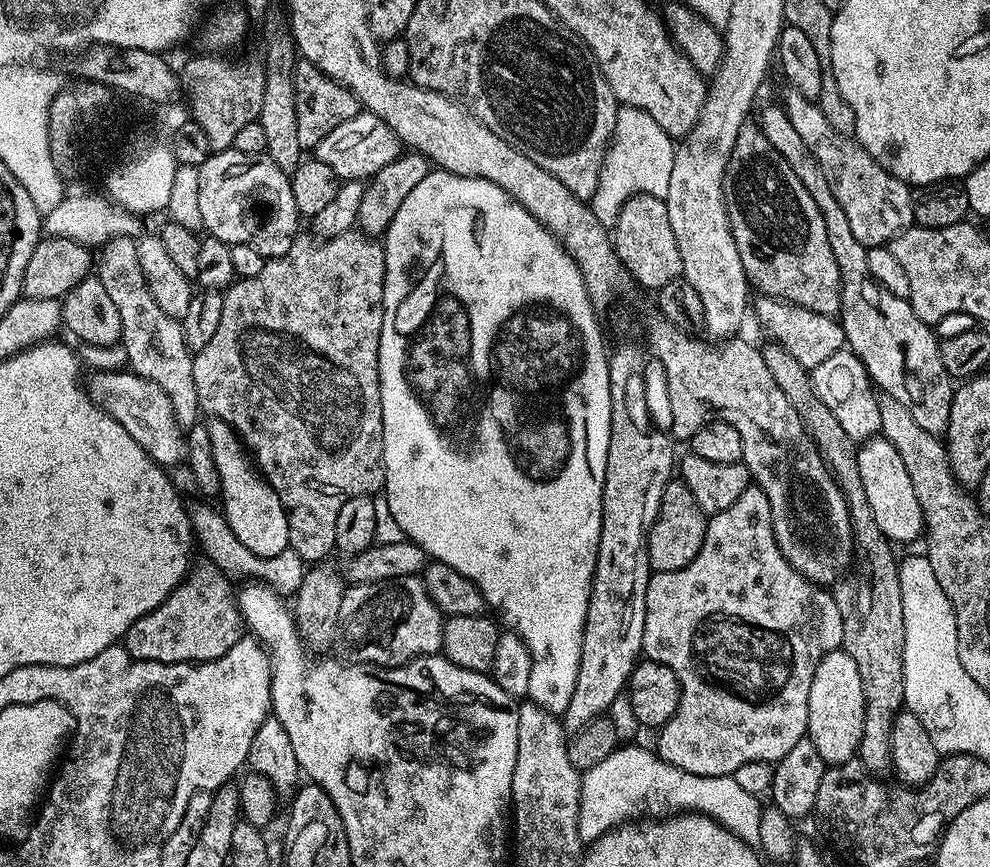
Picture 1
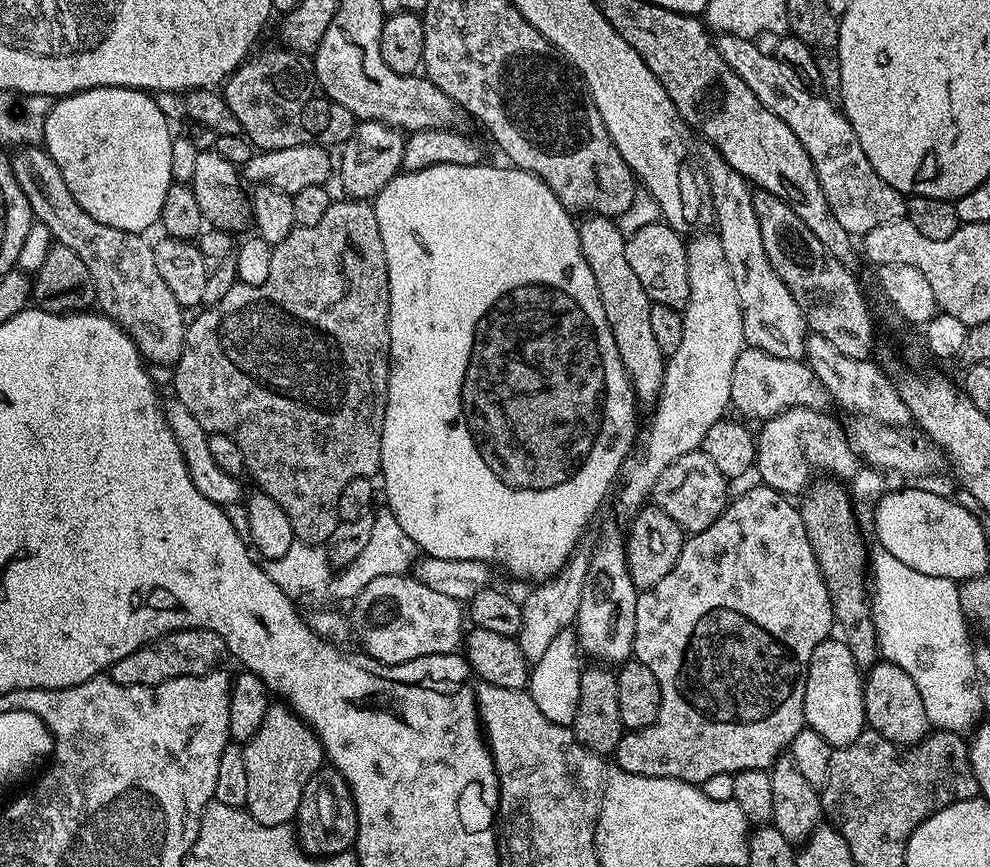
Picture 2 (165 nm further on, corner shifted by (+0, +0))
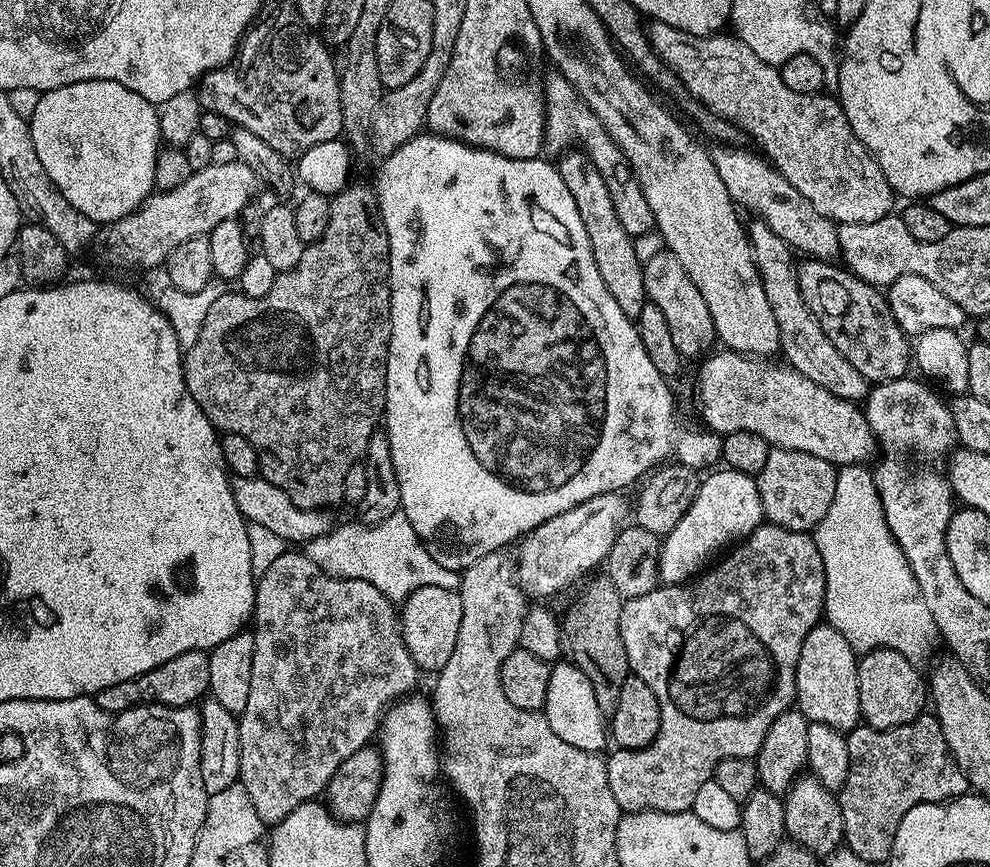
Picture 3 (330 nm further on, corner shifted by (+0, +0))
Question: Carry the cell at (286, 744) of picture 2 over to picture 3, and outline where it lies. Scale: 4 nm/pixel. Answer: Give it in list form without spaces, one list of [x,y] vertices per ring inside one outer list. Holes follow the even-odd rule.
[[[286,550],[280,557],[275,558],[270,568],[262,573],[255,581],[256,606],[252,610],[250,631],[254,634],[254,667],[250,670],[250,699],[246,702],[246,710],[239,713],[240,722],[240,779],[243,784],[258,818],[269,826],[286,818],[298,806],[315,801],[328,787],[330,778],[334,778],[334,770],[354,754],[354,750],[369,747],[368,740],[377,735],[380,721],[384,713],[396,703],[397,700],[409,695],[416,684],[418,669],[410,650],[404,641],[400,629],[398,608],[393,601],[378,590],[378,586],[370,586],[365,580],[355,580],[345,576],[331,576],[310,560],[303,551]]]

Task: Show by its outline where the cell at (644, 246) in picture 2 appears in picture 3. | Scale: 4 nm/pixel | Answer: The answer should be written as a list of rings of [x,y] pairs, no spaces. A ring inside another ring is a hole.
[[[667,250],[654,254],[654,258],[643,261],[643,265],[648,303],[662,310],[666,317],[666,327],[670,330],[678,354],[685,358],[700,355],[703,357],[717,343],[717,338],[714,318],[710,318],[710,310],[706,307],[706,301],[702,299],[698,286],[690,282],[690,274],[686,274],[682,262],[678,262],[678,258],[674,258],[674,254]]]

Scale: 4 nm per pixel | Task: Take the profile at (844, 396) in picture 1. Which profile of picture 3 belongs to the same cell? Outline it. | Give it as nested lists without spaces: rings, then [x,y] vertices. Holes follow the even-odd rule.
[[[773,447],[766,458],[766,466],[762,466],[760,473],[754,477],[762,498],[764,520],[786,530],[811,533],[818,522],[826,518],[826,510],[830,510],[837,471],[837,465],[814,454]]]

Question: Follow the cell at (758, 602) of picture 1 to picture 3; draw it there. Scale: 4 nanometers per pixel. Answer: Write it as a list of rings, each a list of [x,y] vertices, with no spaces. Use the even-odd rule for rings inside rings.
[[[761,522],[728,554],[725,560],[718,561],[716,565],[713,563],[707,570],[701,571],[695,578],[683,584],[655,586],[641,597],[624,601],[620,633],[622,646],[626,646],[628,670],[631,675],[642,678],[642,682],[646,682],[650,690],[654,690],[654,698],[658,698],[660,707],[660,729],[654,742],[650,742],[650,746],[616,748],[613,756],[607,757],[606,778],[610,778],[610,790],[614,793],[615,800],[618,801],[621,813],[692,811],[692,803],[697,797],[697,791],[701,789],[704,782],[713,779],[718,762],[722,762],[722,758],[756,757],[762,746],[762,738],[766,736],[766,730],[770,730],[774,718],[778,718],[778,714],[789,711],[793,707],[796,699],[796,667],[798,654],[802,652],[802,642],[806,640],[806,634],[813,626],[821,623],[824,616],[824,567],[822,556],[818,554],[818,546],[809,533],[786,530],[777,524]]]

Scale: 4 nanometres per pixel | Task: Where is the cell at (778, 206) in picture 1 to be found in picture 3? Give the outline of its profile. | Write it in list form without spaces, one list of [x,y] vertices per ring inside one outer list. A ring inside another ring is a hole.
[[[811,258],[799,261],[796,277],[806,306],[810,306],[810,310],[814,314],[814,318],[818,318],[822,330],[826,330],[826,338],[830,338],[830,342],[834,342],[837,350],[842,350],[842,356],[846,358],[846,362],[850,362],[854,366],[854,370],[858,370],[858,374],[862,374],[862,378],[866,378],[873,385],[884,384],[887,380],[905,379],[910,372],[910,344],[902,344],[902,342],[910,342],[910,340],[899,326],[890,326],[886,312],[882,316],[882,308],[888,305],[885,293],[877,285],[867,284],[865,280],[860,280],[843,267],[835,268],[834,265],[836,264],[832,262]]]

